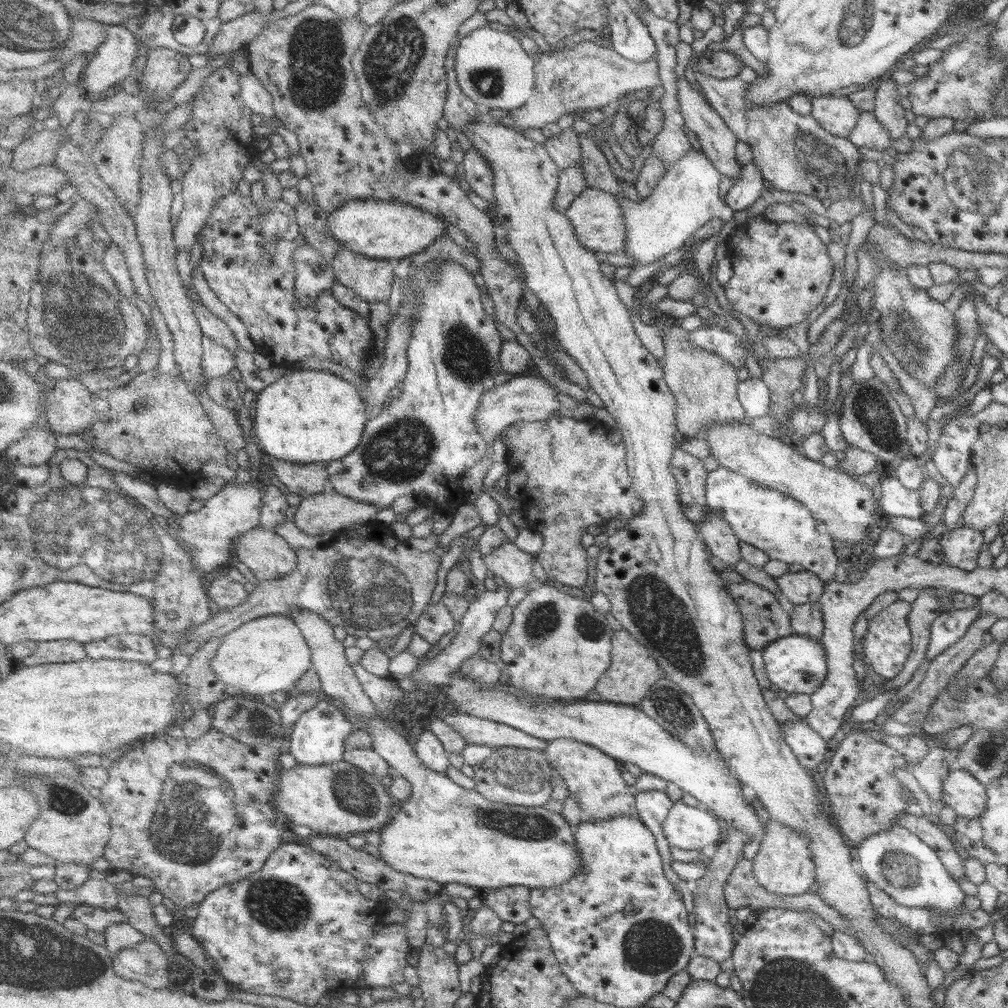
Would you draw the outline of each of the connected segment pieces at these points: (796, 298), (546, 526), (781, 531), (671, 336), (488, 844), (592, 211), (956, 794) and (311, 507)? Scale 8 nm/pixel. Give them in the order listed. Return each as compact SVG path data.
M763 215L747 223L746 234L731 235L727 240L727 257L730 258L734 274L724 285L726 298L734 310L762 327L780 331L806 320L822 302L835 273L834 263L826 251L827 244L820 241L808 223L770 221Z
M554 415L550 420L517 422L506 432L510 460L514 467L523 466L528 471L528 481L520 492L520 522L543 535L545 547L538 555L549 579L570 587L588 590L590 560L582 538L590 526L601 526L614 520L634 519L645 510L645 500L635 489L633 474L629 467L628 450L624 442L612 442L606 427L594 422L580 422L570 416Z
M718 467L709 472L706 498L710 513L717 514L722 520L725 520L726 524L729 524L733 530L734 536L737 536L738 541L751 544L754 548L763 551L770 560L778 560L786 566L799 564L804 568L804 571L812 572L822 581L835 581L838 567L834 550L835 542L826 532L826 526L820 524L820 521L816 520L816 517L796 499L786 496L782 492L776 492L776 490L768 490L742 473L724 467Z
M670 321L664 341L665 377L678 399L677 415L682 437L703 438L710 423L735 423L747 417L745 408L738 402L739 396L736 396L739 384L732 364L718 353L690 343L690 332L684 330L679 321Z
M294 610L291 616L305 633L313 648L313 666L323 681L323 690L334 700L339 700L343 707L358 715L368 730L375 736L374 748L413 784L412 798L397 806L393 819L382 830L383 843L379 845L380 858L384 859L400 872L413 874L418 878L437 880L445 885L457 883L468 885L477 890L489 891L504 887L528 886L532 889L552 888L568 884L577 876L585 862L578 848L579 840L574 834L575 828L561 812L552 812L544 807L524 807L510 805L486 798L477 789L470 790L458 784L446 773L428 768L418 751L406 738L384 721L377 704L366 694L355 668L348 660L347 648L336 638L334 625L321 614L310 610Z
M588 188L576 203L570 207L567 215L573 220L581 241L591 250L597 252L626 252L629 248L629 226L627 225L625 210L620 206L616 197L604 190Z
M954 766L942 783L942 798L943 802L952 808L956 815L966 819L978 819L986 812L987 796L986 787L975 776L972 776L965 770L958 769Z
M329 488L320 494L303 499L303 503L299 506L296 513L295 522L306 535L314 537L329 534L337 535L338 532L346 528L354 528L358 524L376 521L380 510L381 508L378 505L356 500L351 496L346 496L336 492L333 488Z

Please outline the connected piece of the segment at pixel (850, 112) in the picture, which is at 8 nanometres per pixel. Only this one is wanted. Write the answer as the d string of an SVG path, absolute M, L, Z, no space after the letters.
M840 95L813 97L811 104L810 116L833 136L850 136L862 114L848 98Z

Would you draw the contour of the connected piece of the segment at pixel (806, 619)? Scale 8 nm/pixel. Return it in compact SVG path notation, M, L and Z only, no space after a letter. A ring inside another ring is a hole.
M819 601L795 605L790 618L794 633L817 641L821 640L825 620L820 612Z

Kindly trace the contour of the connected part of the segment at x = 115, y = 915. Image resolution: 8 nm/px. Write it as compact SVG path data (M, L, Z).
M78 904L72 916L81 920L90 930L106 936L113 924L122 924L127 915L121 909L103 909L99 906Z

